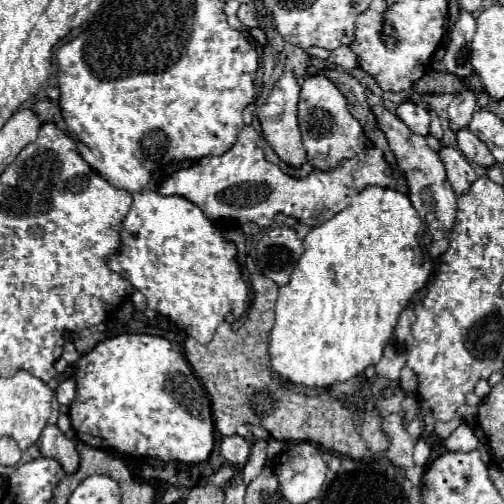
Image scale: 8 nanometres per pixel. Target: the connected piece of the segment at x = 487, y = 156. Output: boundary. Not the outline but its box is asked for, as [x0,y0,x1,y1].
[458,129,496,169]

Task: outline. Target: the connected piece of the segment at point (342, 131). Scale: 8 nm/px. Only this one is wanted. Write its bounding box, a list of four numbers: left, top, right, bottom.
[298,75,366,171]

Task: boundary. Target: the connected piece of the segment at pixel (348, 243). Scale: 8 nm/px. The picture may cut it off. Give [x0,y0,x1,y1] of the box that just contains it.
[268,187,432,389]

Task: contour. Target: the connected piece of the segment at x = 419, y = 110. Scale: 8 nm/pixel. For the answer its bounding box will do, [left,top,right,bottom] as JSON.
[398,103,430,137]

